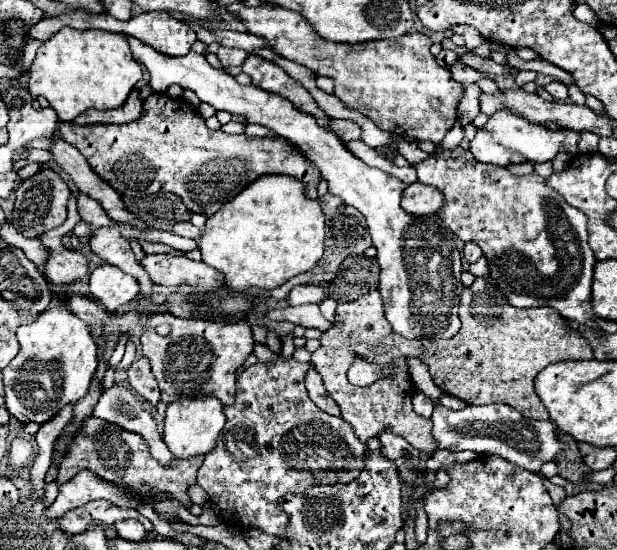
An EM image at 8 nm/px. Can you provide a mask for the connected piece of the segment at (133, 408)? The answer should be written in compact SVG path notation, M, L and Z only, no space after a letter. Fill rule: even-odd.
M114 385L100 395L100 401L94 407L96 417L120 425L122 429L134 431L142 435L150 447L150 453L160 463L168 465L174 461L174 455L168 451L166 443L162 441L156 421L144 409L144 401L126 385Z

